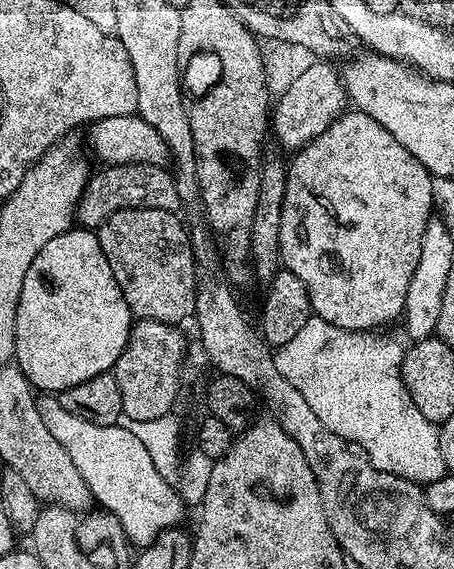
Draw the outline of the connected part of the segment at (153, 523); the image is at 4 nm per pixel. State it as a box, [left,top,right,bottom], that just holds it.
[37,396,187,546]

